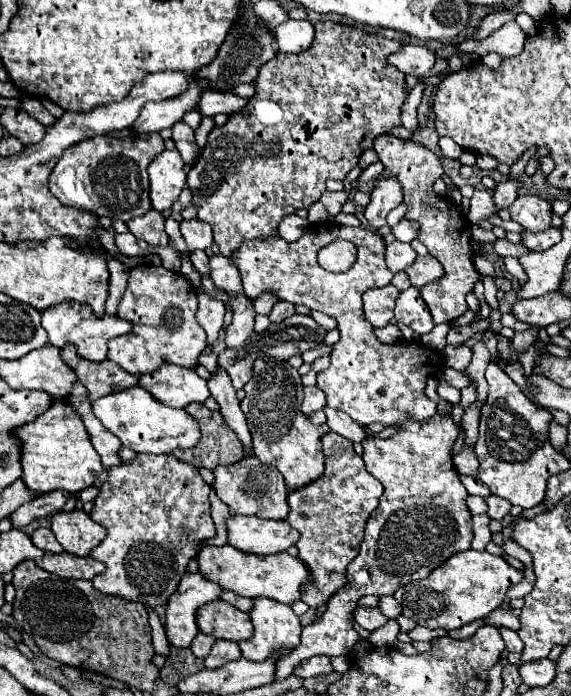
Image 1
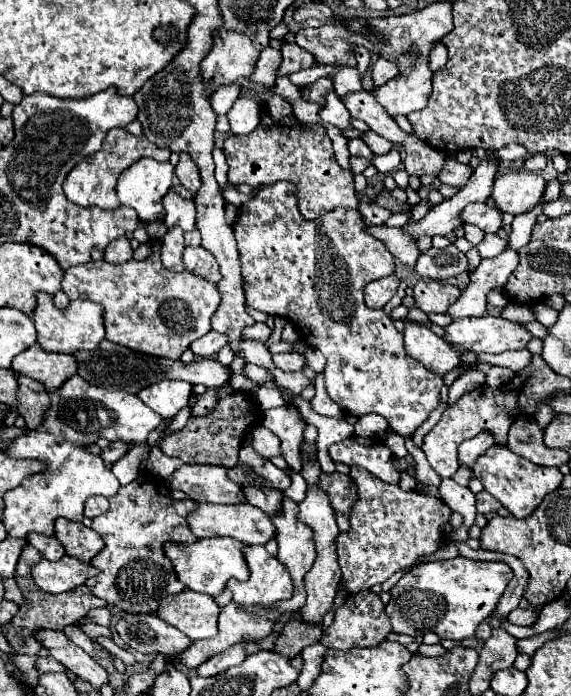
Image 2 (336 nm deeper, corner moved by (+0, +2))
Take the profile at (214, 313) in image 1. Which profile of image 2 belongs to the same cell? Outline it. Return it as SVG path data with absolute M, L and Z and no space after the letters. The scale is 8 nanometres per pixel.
M209 331L207 335L203 335L201 339L197 339L193 345L191 345L191 351L195 357L215 357L217 351L221 347L227 345L227 337L223 333L217 333L217 331Z

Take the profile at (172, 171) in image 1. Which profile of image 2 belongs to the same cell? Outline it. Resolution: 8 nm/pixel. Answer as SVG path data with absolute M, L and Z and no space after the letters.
M145 157L119 175L117 197L123 205L133 207L139 219L153 221L165 215L163 197L171 189L171 179L171 163L159 163Z

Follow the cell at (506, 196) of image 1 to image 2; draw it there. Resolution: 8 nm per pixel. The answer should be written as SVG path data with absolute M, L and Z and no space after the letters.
M482 202L467 205L461 213L463 223L481 227L485 233L495 233L501 227L501 213Z

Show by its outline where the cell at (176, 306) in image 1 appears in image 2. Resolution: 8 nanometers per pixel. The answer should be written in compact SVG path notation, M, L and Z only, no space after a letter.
M161 241L151 243L151 253L143 261L127 261L121 265L111 265L107 261L97 263L85 263L79 267L69 267L69 271L63 273L61 289L69 299L89 299L103 307L103 319L105 319L105 339L125 345L133 351L153 355L153 357L167 357L167 359L179 359L183 351L199 337L211 331L211 315L217 311L221 295L217 287L201 277L193 277L189 271L173 273L163 267L161 263Z

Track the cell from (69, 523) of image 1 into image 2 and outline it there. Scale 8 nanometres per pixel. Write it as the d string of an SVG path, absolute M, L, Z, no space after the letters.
M57 519L55 537L63 543L67 555L77 557L85 563L89 563L103 549L103 539L91 527L85 527L83 523Z

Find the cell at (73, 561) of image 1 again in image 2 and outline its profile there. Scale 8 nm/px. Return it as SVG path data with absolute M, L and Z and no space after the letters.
M69 555L61 557L59 561L41 559L31 571L37 587L47 593L71 591L71 589L83 585L89 577L95 577L97 573L99 571L93 565L83 563L83 561L69 557Z

